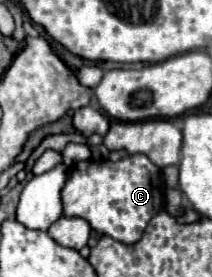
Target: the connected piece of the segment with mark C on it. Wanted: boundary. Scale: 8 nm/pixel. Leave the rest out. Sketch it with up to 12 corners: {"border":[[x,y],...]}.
{"border":[[144,154],[78,162],[64,216],[134,244],[162,210]]}

